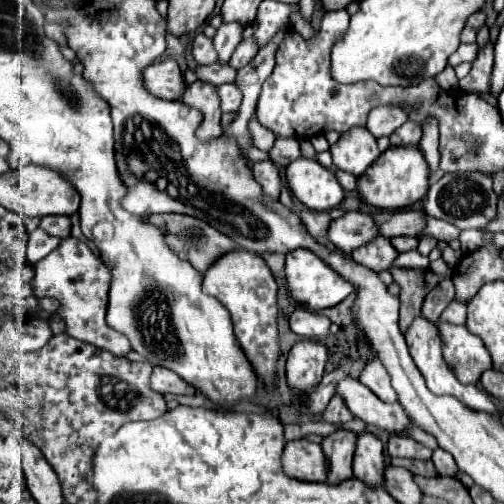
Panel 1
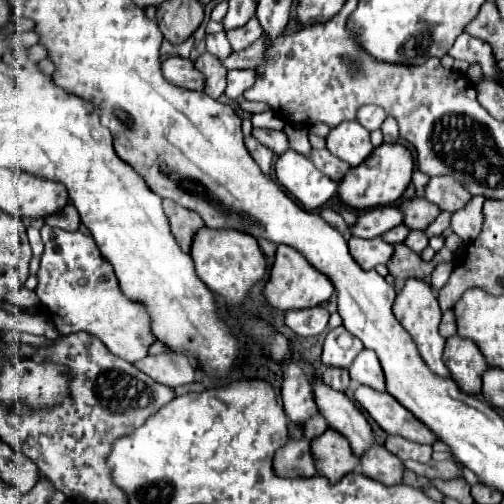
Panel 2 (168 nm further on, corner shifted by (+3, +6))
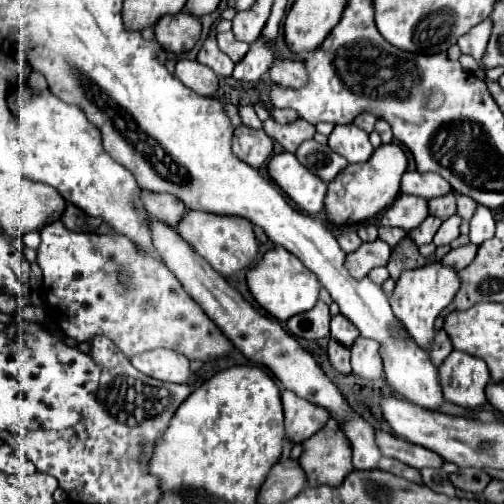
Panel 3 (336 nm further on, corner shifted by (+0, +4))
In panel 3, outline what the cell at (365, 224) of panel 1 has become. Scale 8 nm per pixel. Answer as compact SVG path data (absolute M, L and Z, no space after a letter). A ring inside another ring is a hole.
M399 195L395 203L379 215L377 225L399 227L405 233L409 233L415 227L419 227L427 219L427 215L429 215L427 199L417 195Z

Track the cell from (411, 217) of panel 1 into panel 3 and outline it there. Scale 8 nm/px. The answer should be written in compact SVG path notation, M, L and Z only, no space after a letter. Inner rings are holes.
M449 191L447 195L441 195L441 197L435 197L431 199L431 209L429 213L439 217L439 219L449 219L455 211L457 211L457 205L455 205L455 199L457 199L457 191Z

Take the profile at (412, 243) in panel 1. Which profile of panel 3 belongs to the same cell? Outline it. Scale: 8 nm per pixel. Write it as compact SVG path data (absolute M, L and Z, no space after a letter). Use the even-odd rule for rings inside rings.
M379 227L379 239L389 243L391 247L395 247L395 243L399 243L399 239L407 237L407 233L403 229L395 229L395 227Z

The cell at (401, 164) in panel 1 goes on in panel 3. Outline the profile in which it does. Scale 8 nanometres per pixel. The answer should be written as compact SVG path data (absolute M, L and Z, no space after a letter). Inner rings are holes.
M397 143L377 147L371 159L365 163L347 165L327 185L327 197L325 197L327 219L335 225L357 225L377 217L395 201L395 195L399 195L401 175L405 173L405 169L407 169L407 157Z

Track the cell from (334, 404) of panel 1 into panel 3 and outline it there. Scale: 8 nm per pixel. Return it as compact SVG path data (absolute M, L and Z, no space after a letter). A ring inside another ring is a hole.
M329 339L329 361L339 373L349 373L351 371L349 349L345 345L341 345L339 341L335 341L335 339Z

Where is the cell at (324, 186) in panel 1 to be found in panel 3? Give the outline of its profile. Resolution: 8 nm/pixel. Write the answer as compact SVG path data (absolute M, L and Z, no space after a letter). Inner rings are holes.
M283 151L275 155L267 165L267 173L303 213L317 215L323 209L327 185L311 175L311 171L307 171L293 153Z

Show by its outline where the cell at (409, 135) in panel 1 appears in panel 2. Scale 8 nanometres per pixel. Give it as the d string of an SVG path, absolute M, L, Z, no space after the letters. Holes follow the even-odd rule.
M388 117L380 129L384 133L386 143L398 143L400 141L400 129L398 129L398 123L394 117Z

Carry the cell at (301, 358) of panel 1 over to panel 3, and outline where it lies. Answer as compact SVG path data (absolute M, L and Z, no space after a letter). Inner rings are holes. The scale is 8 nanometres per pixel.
M283 391L281 397L285 409L285 439L293 445L303 443L327 423L329 411L325 407L313 405L291 391Z

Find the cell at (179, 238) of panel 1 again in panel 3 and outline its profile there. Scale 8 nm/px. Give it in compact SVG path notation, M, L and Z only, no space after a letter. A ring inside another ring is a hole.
M141 189L141 201L145 205L145 209L149 211L149 215L167 221L169 225L177 225L179 219L185 215L187 207L183 205L181 199L177 199L171 193L155 193L155 191L147 191Z

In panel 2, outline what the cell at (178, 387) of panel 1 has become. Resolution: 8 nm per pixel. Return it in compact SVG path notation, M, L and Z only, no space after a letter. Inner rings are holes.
M156 355L156 357L144 357L134 363L140 371L150 375L156 383L162 383L166 387L178 387L194 381L194 367L186 357L166 357L166 355Z

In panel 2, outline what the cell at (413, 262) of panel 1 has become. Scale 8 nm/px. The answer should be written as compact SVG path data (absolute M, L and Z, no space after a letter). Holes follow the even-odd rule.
M412 231L412 233L406 237L404 243L406 243L414 253L422 253L422 251L426 249L426 245L428 245L428 239L424 237L422 231Z

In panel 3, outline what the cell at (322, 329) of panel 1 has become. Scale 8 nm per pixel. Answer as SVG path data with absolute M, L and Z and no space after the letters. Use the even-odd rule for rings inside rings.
M317 301L317 305L305 313L299 313L287 321L287 329L291 335L301 339L321 339L329 337L329 307L323 301Z

